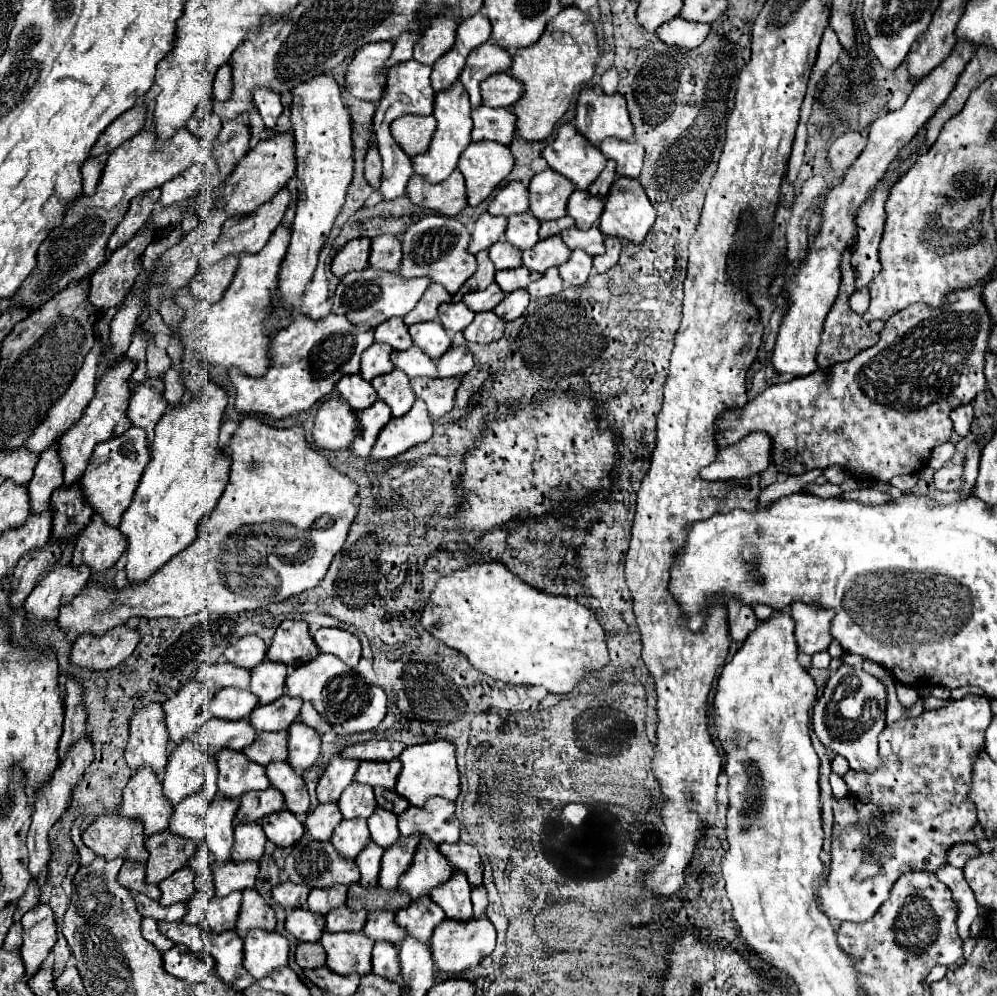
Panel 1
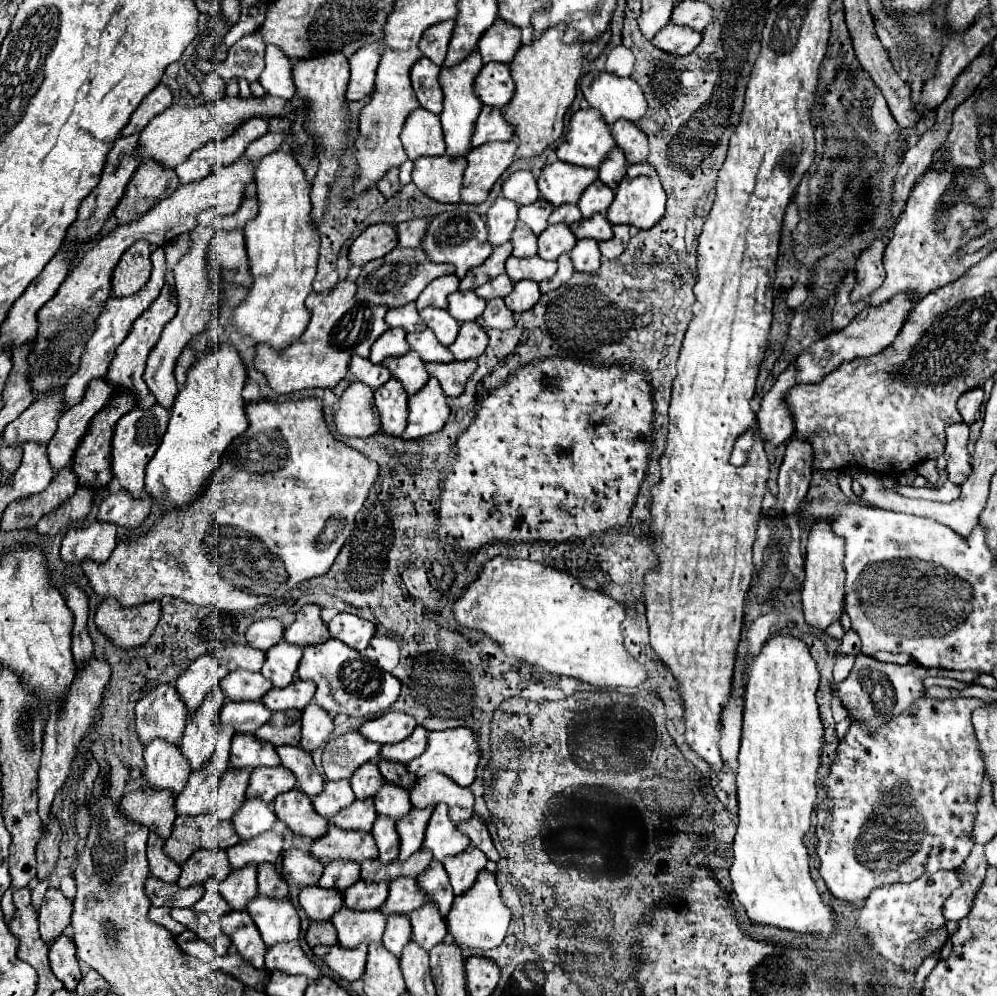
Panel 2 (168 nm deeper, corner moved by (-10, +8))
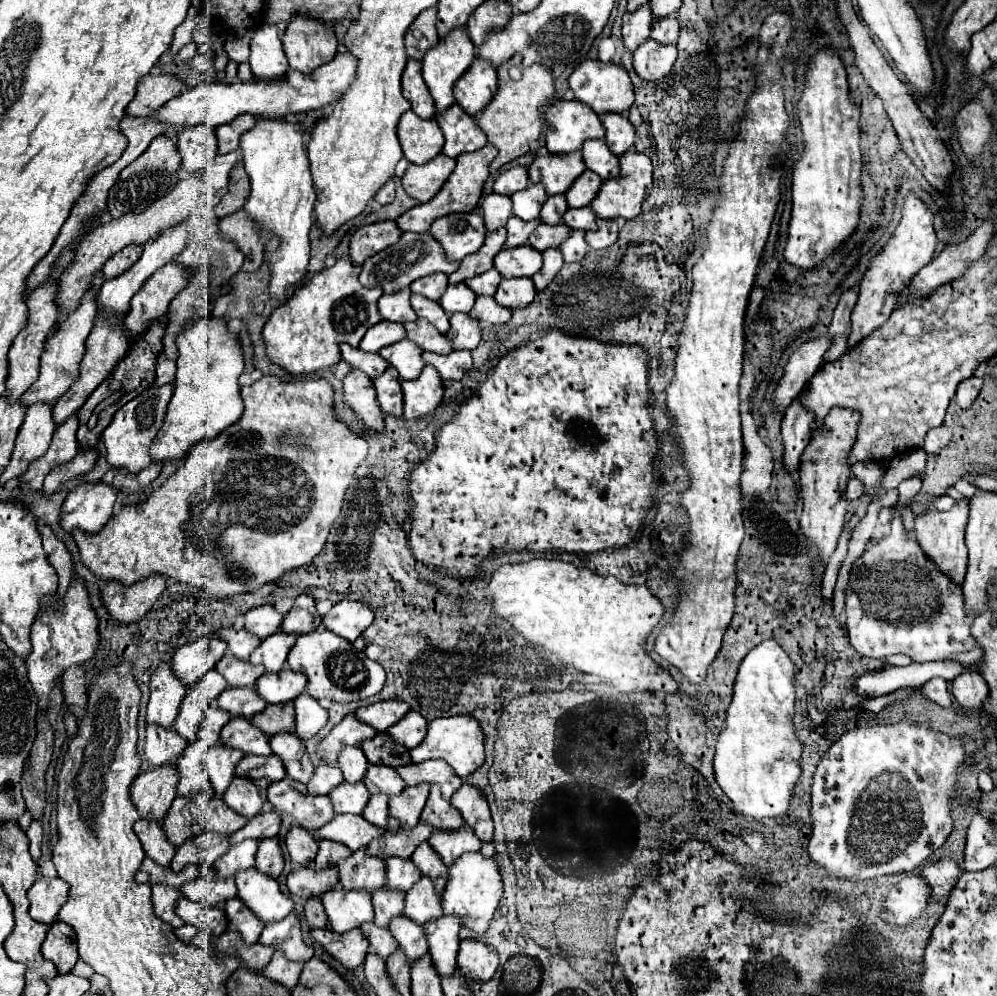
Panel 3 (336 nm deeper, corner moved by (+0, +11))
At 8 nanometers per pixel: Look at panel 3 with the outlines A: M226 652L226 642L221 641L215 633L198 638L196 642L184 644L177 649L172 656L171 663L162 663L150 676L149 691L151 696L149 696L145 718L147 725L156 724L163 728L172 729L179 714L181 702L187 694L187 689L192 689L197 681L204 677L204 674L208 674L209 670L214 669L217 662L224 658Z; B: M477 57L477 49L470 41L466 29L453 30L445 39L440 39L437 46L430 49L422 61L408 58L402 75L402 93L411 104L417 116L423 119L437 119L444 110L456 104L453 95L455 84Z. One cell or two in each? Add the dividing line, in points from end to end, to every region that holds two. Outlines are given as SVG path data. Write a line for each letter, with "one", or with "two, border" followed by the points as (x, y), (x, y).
A: two, border (170, 663), (173, 675), (186, 689)
B: two, border (422, 61), (421, 75), (433, 100), (434, 118)

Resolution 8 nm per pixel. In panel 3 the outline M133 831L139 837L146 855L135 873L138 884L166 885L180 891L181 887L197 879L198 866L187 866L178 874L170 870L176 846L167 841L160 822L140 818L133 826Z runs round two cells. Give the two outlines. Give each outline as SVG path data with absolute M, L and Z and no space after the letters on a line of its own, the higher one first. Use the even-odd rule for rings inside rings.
M140 818L133 831L139 837L146 857L154 860L158 866L170 867L176 846L167 841L160 822Z
M145 857L141 866L135 873L135 881L138 884L148 886L166 885L176 890L181 890L189 882L194 882L199 875L199 867L190 865L181 870L181 873L174 874L170 867L158 866L154 860Z

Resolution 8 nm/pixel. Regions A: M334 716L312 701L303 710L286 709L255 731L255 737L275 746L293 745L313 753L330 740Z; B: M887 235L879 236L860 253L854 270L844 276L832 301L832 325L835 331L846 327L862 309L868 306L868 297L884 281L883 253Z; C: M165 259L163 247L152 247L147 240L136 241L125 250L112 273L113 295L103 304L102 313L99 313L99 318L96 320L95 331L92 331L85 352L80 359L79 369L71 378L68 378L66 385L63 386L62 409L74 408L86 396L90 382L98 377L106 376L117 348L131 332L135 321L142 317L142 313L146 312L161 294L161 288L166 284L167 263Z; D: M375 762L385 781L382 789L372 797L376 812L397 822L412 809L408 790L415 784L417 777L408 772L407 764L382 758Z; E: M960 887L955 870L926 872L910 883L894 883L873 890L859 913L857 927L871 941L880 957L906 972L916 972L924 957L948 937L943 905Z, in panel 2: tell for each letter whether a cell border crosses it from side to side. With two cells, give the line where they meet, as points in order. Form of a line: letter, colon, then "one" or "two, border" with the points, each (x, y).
A: two, border (302, 710), (301, 728), (300, 745)
B: two, border (853, 270), (855, 279), (849, 298), (855, 303), (862, 299), (866, 301)
C: two, border (153, 247), (149, 255), (151, 262), (149, 278), (143, 286), (127, 296), (113, 295)
D: two, border (385, 781), (398, 784), (407, 790)
E: one

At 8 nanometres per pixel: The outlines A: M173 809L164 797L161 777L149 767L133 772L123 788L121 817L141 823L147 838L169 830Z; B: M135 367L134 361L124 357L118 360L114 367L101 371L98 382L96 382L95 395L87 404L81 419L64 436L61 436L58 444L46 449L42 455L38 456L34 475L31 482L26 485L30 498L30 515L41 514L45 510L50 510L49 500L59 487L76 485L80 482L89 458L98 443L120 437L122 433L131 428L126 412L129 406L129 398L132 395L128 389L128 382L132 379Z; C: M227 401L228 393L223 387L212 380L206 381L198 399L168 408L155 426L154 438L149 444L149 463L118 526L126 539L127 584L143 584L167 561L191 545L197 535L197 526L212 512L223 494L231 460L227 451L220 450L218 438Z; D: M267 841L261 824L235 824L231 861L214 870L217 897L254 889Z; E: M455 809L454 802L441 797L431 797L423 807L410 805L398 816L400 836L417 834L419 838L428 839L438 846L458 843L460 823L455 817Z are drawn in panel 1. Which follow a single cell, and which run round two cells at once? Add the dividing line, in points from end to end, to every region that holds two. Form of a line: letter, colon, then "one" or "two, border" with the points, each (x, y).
A: one
B: two, border (57, 444), (56, 451), (61, 464), (61, 479), (64, 484)
C: one
D: two, border (231, 860), (236, 862), (251, 860), (259, 863)
E: one

